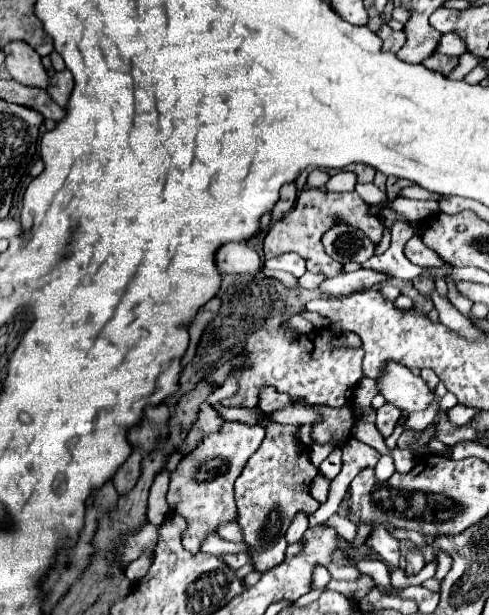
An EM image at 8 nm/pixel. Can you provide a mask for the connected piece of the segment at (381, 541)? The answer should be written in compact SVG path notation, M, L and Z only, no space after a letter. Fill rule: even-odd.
M375 527L369 535L369 539L365 541L367 547L371 547L373 551L377 551L389 565L399 567L399 541L393 539L383 527Z

